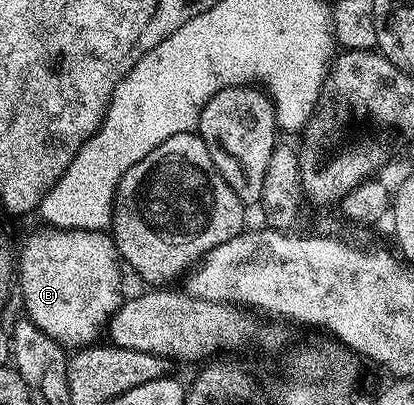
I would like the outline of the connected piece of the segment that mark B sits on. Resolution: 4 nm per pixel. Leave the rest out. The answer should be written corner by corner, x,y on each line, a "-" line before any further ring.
45,225
43,229
34,231
25,240
24,247
18,250
18,286
20,282
20,294
24,297
24,310
28,313
25,314
27,321
35,324
42,332
46,332
46,336
50,336
65,348
91,346
99,339
96,338
99,334
103,335
107,331
108,324
112,321
116,311
119,310
122,301
122,295
120,295
120,270
122,271
122,266
116,253
116,241
113,240
111,233
102,230
63,230
61,226
50,225

